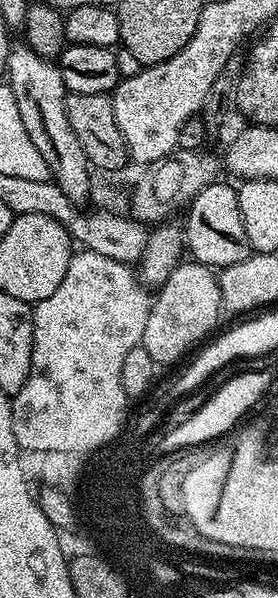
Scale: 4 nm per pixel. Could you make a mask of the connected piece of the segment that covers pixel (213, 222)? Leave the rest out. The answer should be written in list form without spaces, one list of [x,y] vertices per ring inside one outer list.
[[[218,180],[210,187],[198,191],[192,204],[187,206],[188,218],[185,219],[184,225],[182,224],[184,243],[191,260],[198,261],[216,271],[224,269],[227,265],[242,263],[242,259],[246,259],[252,253],[250,239],[246,239],[246,227],[242,227],[242,211],[238,211],[237,186],[224,184],[223,180]]]

